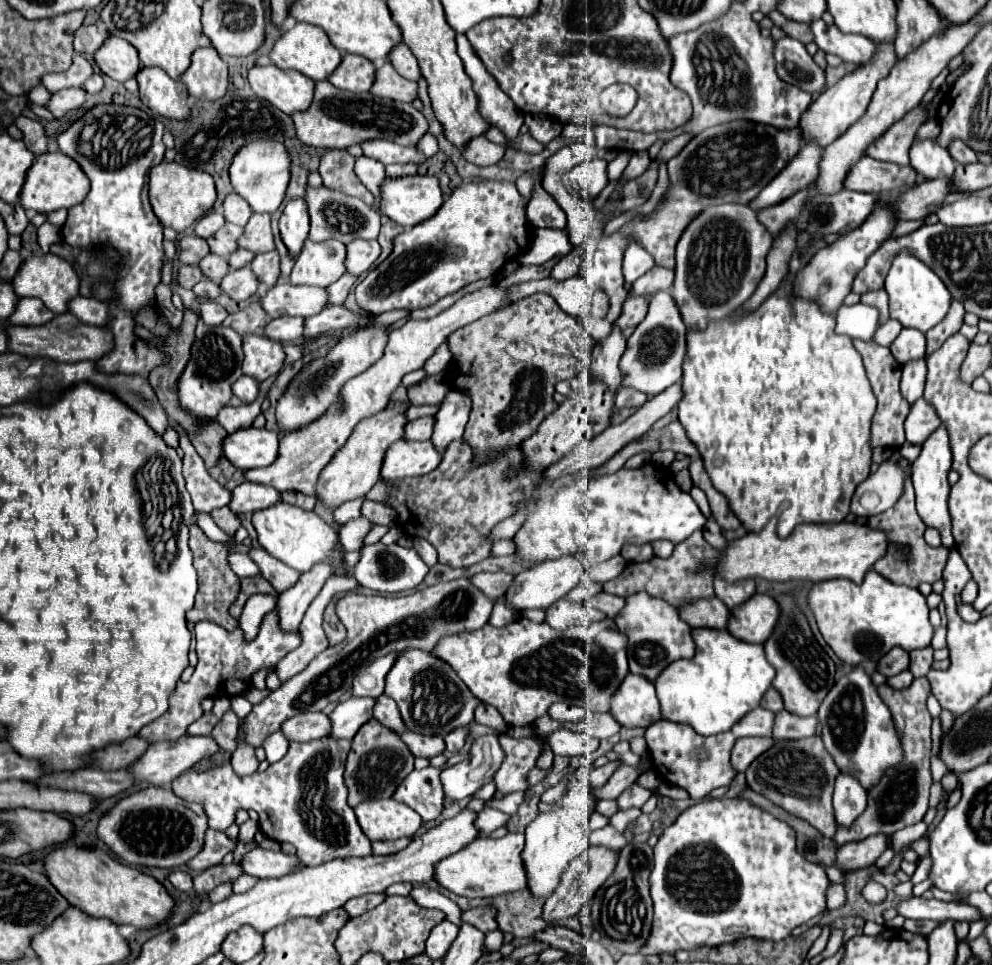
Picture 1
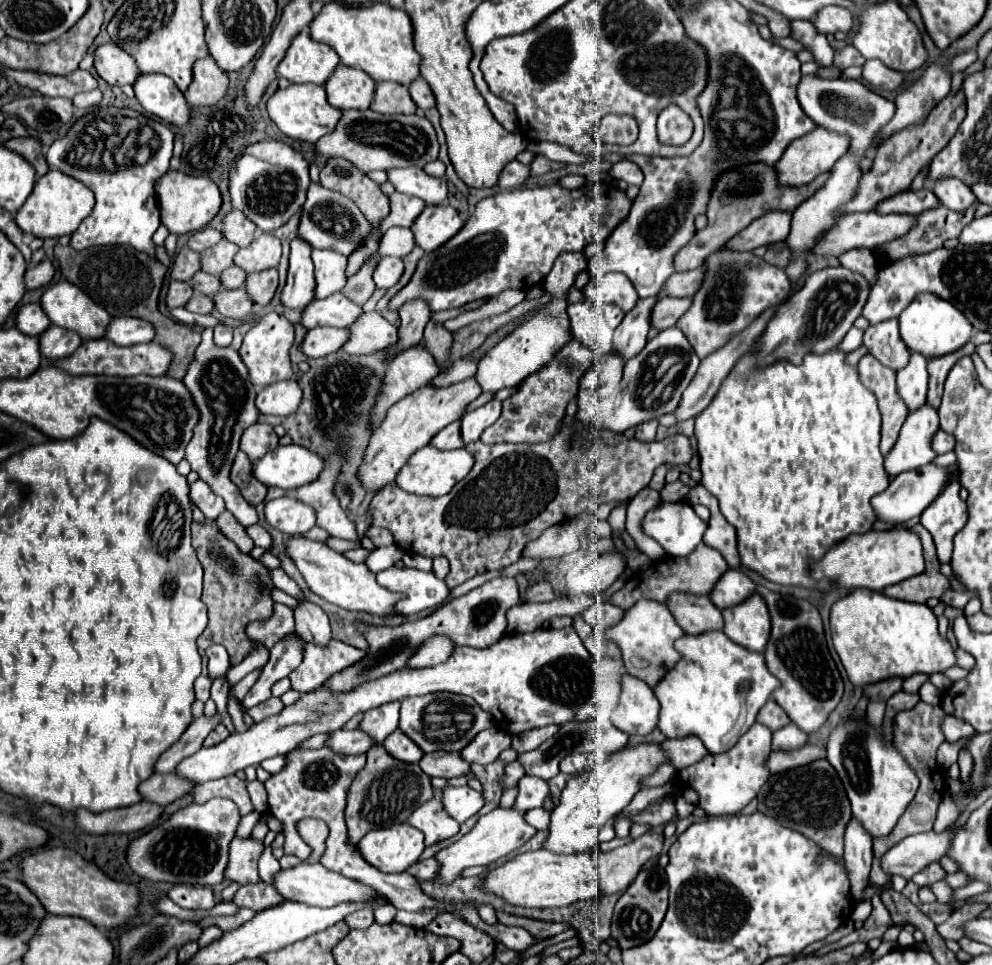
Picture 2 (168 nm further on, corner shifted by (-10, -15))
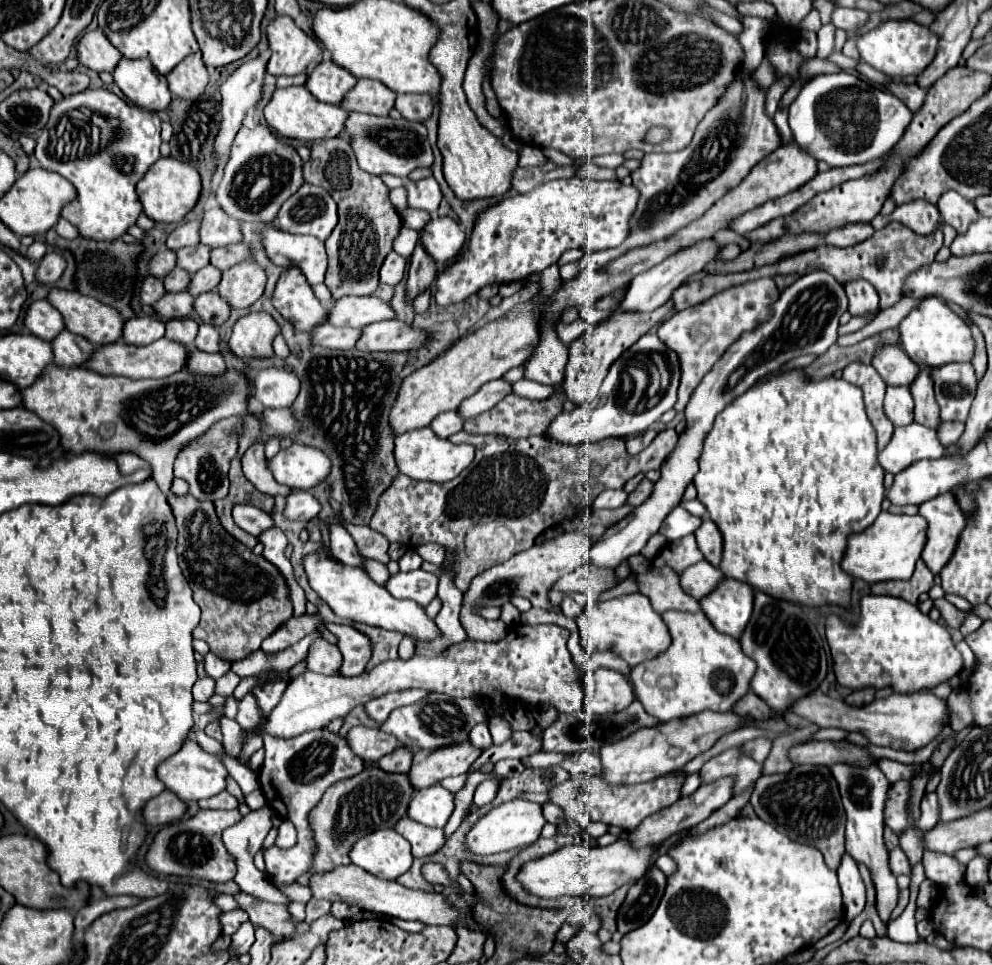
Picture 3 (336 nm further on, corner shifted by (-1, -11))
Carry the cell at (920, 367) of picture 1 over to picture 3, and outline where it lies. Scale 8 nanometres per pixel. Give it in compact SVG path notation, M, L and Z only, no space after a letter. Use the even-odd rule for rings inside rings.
M911 423L911 427L895 429L891 443L879 453L879 463L885 471L897 475L907 469L909 463L917 463L919 459L939 459L943 455L945 447L939 443L935 431Z

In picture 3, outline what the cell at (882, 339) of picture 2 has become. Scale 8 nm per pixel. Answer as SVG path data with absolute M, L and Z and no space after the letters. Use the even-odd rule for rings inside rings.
M899 345L879 347L873 359L873 367L879 371L887 385L895 387L909 387L909 383L913 383L915 375L919 373L919 365L915 365Z

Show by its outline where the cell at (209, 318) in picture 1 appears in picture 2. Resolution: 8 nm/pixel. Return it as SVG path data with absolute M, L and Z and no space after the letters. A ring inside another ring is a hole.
M218 323L214 327L214 343L220 345L220 347L230 345L232 343L232 331L230 331L230 327L226 327L224 323Z

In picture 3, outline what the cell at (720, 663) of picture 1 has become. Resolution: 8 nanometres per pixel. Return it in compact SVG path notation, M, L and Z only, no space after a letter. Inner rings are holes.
M665 611L661 619L669 627L671 647L663 655L635 665L631 671L633 689L645 711L657 717L659 723L689 717L705 709L719 713L731 711L749 691L755 661L741 651L737 639L715 631L701 611L695 615L687 615L687 611Z

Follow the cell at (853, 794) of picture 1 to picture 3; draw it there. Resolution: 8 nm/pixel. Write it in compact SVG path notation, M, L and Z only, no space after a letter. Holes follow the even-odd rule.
M845 855L839 869L837 869L837 875L839 875L839 885L841 885L841 891L843 891L843 907L845 907L845 917L847 921L855 919L863 907L865 907L865 885L861 881L861 875L859 875L859 869L857 869L857 863Z

